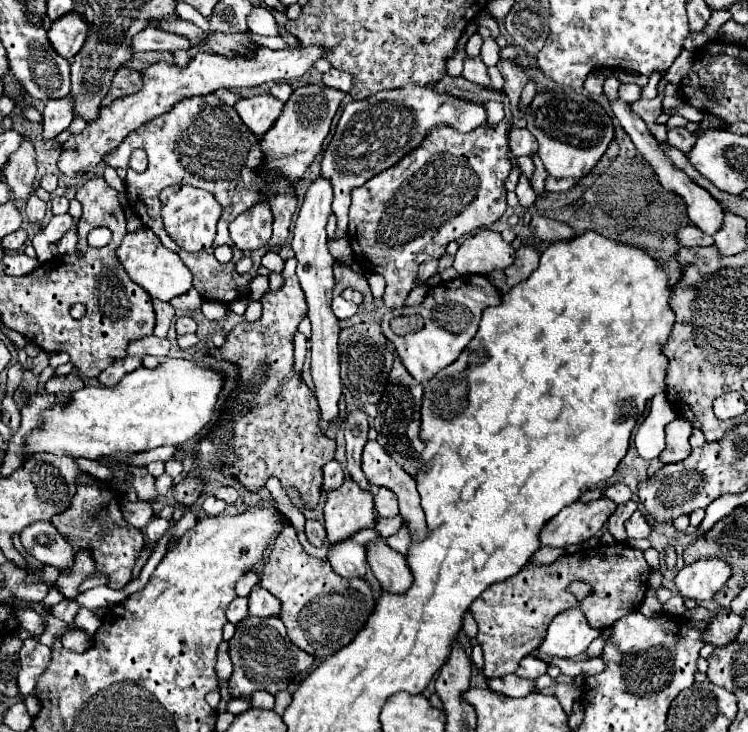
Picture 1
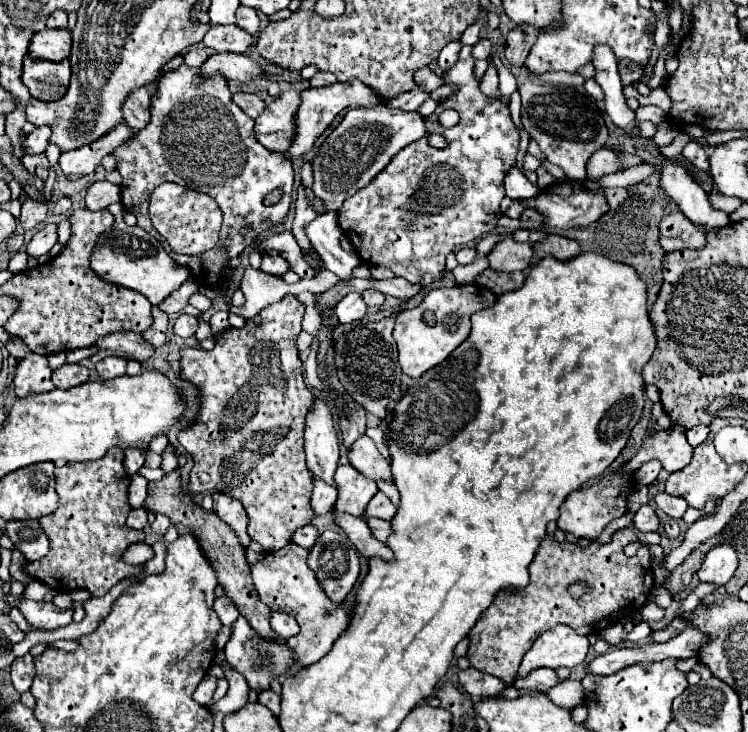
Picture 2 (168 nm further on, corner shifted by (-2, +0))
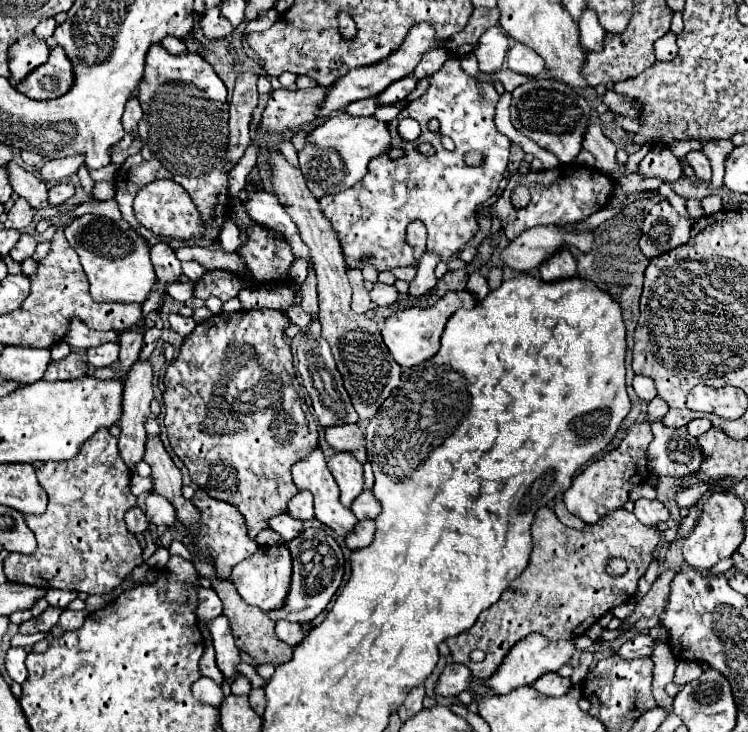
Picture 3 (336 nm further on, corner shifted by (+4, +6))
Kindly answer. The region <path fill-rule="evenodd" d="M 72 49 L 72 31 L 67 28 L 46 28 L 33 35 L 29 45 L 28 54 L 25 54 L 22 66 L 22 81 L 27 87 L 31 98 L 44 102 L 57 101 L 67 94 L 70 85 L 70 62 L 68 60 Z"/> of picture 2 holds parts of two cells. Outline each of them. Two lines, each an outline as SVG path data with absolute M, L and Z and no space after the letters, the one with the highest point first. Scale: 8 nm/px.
M46 28L33 35L30 55L51 62L68 60L72 49L72 31L67 28Z
M25 54L22 81L31 98L44 102L57 101L67 94L70 85L70 62L51 62Z

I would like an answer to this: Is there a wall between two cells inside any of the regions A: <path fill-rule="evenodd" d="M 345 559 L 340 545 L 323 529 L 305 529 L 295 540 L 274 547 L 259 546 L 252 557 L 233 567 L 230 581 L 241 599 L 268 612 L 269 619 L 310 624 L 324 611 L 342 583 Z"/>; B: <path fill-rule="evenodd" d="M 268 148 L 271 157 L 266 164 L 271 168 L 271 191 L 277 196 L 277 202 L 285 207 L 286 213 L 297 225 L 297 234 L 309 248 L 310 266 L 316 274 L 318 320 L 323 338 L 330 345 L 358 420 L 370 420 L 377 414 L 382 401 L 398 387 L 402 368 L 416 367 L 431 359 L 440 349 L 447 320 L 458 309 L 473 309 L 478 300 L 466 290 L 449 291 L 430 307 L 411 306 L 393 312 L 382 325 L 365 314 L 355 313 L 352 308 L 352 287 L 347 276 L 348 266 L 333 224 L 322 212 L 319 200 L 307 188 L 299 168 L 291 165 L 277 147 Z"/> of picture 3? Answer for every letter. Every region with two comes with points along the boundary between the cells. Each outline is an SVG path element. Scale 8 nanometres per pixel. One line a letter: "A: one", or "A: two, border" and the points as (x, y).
A: two, border (286, 544), (291, 557), (290, 581), (287, 595), (278, 608), (268, 612)
B: two, border (381, 325), (379, 329), (382, 342), (401, 368)

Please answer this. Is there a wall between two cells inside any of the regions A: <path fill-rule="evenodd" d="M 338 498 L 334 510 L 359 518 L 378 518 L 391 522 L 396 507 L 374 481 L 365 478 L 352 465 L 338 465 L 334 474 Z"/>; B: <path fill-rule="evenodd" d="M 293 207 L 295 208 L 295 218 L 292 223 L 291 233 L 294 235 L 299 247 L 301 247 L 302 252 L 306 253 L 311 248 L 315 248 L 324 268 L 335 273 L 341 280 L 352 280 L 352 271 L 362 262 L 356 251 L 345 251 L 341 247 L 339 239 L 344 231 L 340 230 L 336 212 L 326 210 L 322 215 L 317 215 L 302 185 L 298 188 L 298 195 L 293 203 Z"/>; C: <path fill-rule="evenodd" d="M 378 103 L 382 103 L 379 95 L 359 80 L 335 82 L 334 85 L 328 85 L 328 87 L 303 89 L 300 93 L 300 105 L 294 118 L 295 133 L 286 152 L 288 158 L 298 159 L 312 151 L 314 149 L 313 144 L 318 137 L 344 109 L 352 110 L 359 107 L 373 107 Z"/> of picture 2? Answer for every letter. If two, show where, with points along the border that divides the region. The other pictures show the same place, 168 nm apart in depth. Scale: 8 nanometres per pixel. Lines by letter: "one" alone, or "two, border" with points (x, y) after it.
A: two, border (379, 491), (368, 501), (364, 510), (365, 518)
B: two, border (318, 216), (305, 227), (306, 237), (312, 247)
C: one

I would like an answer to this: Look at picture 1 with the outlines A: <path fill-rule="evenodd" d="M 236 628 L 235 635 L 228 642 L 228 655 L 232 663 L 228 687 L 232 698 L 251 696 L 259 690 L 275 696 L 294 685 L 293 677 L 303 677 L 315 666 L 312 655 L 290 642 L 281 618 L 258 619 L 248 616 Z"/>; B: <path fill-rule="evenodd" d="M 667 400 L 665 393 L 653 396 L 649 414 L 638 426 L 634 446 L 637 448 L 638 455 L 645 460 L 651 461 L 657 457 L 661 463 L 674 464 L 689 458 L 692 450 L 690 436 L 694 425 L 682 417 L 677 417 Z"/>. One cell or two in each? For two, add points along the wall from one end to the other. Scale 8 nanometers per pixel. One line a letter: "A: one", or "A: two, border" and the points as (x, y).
A: one
B: two, border (676, 418), (673, 418), (665, 426), (665, 446), (658, 457)

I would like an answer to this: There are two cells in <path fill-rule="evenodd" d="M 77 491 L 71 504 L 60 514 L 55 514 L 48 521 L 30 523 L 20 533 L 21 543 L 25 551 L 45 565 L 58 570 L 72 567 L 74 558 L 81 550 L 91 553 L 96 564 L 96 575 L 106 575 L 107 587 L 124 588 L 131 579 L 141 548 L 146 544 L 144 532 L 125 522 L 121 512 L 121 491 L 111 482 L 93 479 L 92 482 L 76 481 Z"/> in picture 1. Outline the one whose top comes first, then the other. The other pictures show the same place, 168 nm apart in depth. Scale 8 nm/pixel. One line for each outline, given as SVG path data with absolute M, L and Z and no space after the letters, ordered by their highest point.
M93 479L92 482L76 481L77 491L71 504L60 514L50 519L56 531L68 541L76 557L81 550L91 553L96 564L96 575L106 575L107 587L111 589L124 588L131 579L131 572L135 566L141 548L146 544L144 532L125 522L121 512L121 491L111 482Z
M48 521L30 523L20 533L21 543L25 551L45 565L58 570L69 569L74 562L74 553L68 541L53 524Z

